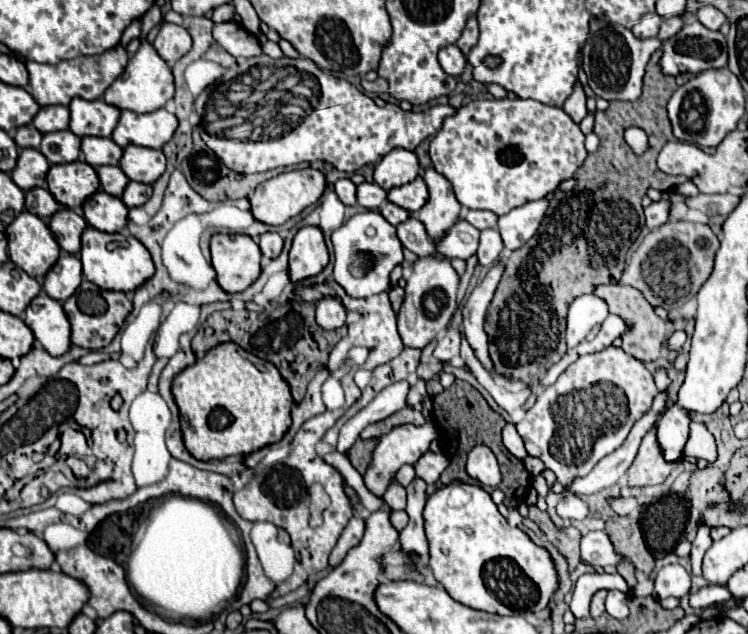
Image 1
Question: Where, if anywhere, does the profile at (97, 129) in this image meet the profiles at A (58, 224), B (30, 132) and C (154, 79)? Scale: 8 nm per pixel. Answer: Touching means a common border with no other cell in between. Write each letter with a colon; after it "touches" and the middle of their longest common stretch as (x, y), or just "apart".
A: apart
B: apart
C: touches (111, 104)

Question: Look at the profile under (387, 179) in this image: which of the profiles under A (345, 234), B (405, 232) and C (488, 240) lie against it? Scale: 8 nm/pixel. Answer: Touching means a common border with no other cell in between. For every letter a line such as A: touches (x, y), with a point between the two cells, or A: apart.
A: apart
B: apart
C: apart

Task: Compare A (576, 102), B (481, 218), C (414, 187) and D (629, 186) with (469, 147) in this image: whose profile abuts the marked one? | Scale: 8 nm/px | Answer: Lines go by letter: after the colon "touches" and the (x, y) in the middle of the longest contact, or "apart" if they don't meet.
A: touches (569, 116)
B: touches (483, 209)
C: apart
D: touches (580, 165)

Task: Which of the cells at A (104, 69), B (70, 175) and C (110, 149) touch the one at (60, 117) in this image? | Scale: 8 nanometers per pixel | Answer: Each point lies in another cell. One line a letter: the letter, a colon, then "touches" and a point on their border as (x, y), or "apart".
A: touches (55, 104)
B: apart
C: apart

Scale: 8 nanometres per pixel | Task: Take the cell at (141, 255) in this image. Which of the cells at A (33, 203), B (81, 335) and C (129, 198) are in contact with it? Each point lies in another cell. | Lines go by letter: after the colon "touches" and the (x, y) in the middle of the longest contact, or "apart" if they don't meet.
A: apart
B: touches (113, 290)
C: apart

